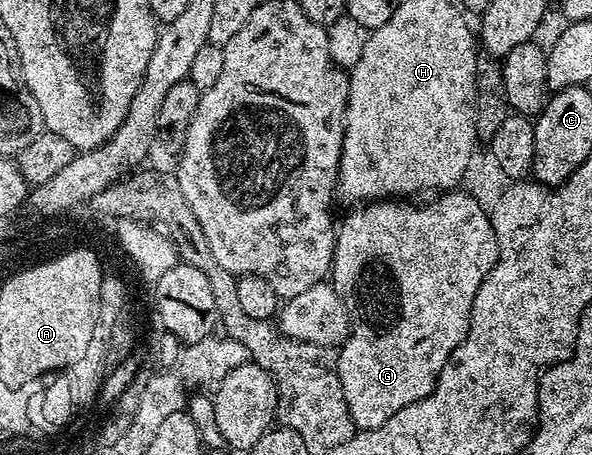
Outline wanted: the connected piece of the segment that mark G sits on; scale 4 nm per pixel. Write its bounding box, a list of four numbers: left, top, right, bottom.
[330,188,498,431]

